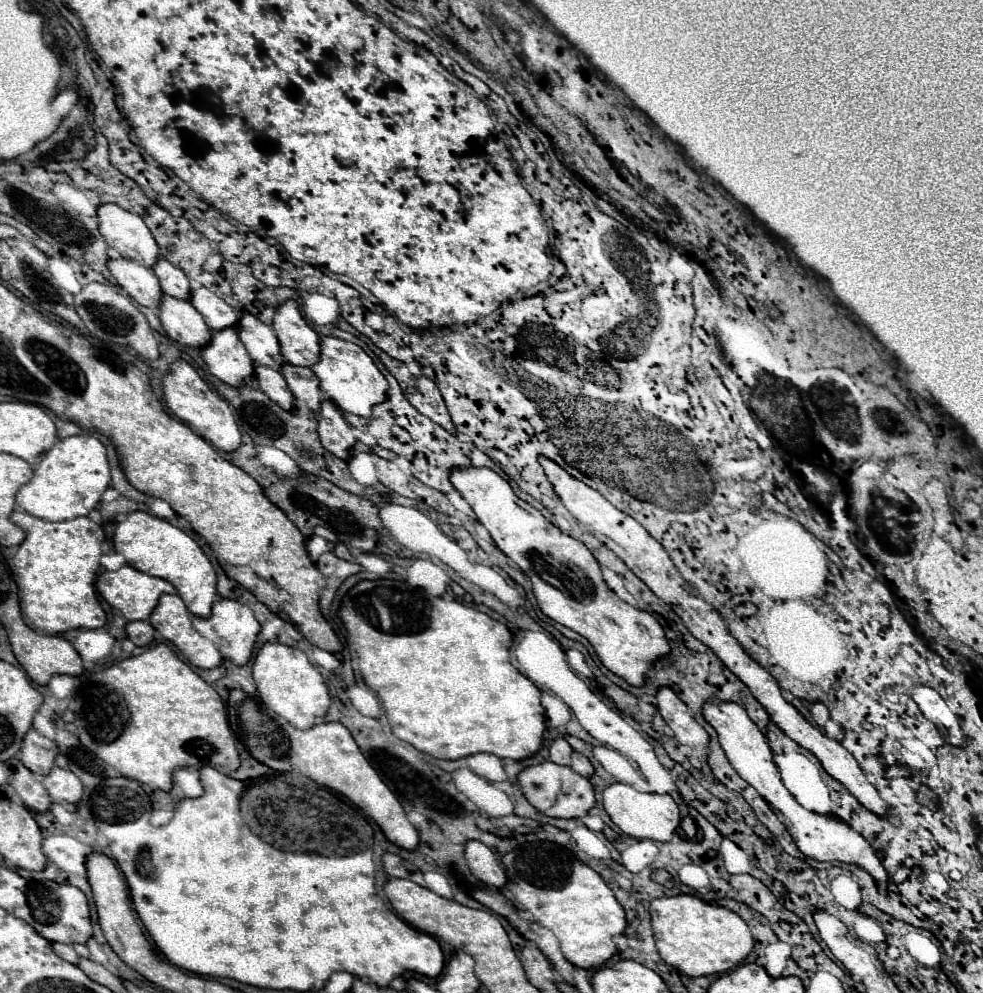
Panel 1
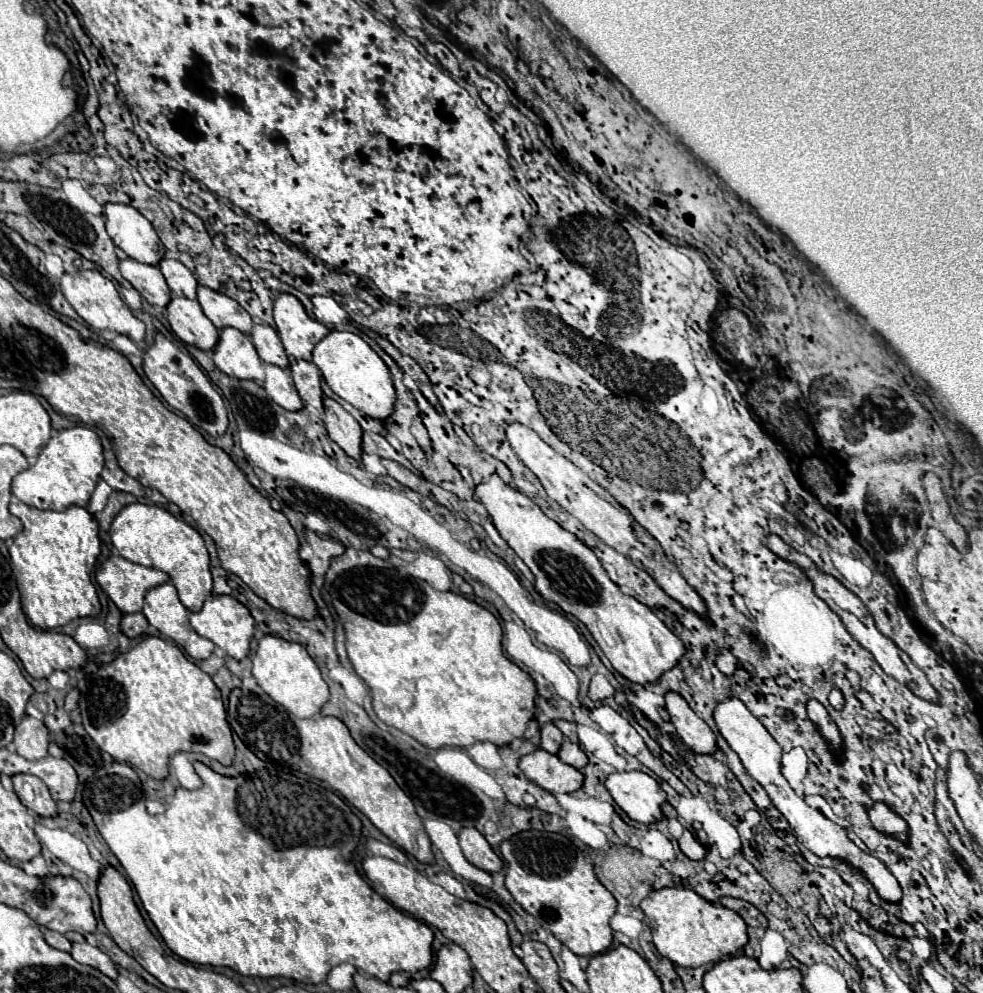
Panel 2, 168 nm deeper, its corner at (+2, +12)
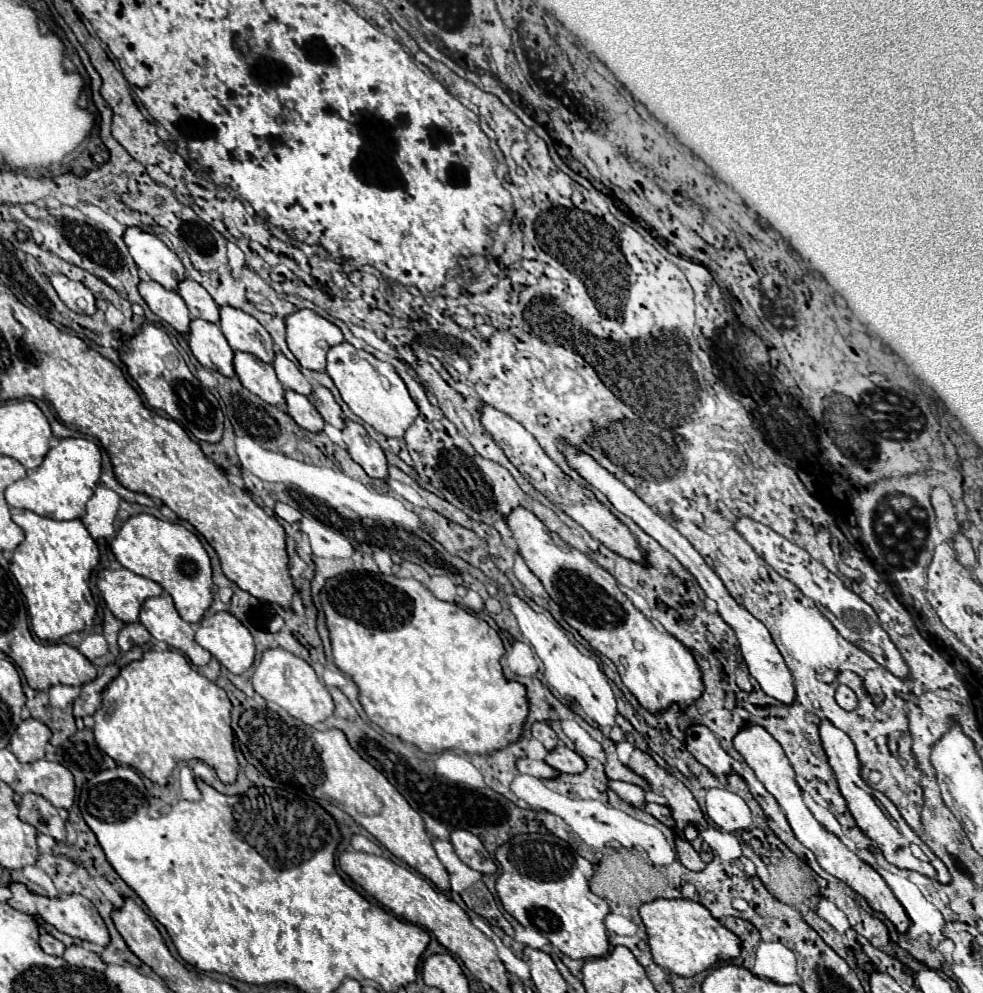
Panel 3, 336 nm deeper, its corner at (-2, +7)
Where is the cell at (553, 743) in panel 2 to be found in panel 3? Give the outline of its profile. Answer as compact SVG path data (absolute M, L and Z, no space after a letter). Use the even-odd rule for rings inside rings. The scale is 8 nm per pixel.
M536 722L536 724L532 726L532 736L538 738L548 752L552 752L552 750L556 748L556 744L558 744L556 732L554 732L546 722Z

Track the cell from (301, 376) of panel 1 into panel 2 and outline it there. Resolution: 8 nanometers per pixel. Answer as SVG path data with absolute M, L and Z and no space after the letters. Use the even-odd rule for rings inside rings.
M296 361L290 363L290 375L294 379L294 385L306 405L312 405L320 413L324 411L324 393L320 387L320 371L310 361Z

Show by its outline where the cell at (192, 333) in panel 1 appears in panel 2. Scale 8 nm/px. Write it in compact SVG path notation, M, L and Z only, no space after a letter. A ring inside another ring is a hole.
M174 297L166 307L166 319L184 343L202 351L212 351L220 339L218 329L202 313L198 301Z

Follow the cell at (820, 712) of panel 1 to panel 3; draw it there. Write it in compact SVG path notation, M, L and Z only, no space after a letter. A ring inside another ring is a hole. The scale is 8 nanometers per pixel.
M822 718L818 722L818 730L820 730L820 738L822 738L822 746L824 746L824 752L828 756L828 762L836 774L836 780L838 780L838 786L840 786L840 792L856 820L856 824L862 828L862 832L882 850L884 858L898 866L898 868L906 868L906 870L916 870L920 874L926 874L942 884L950 882L950 872L948 868L944 866L944 862L920 840L920 836L906 824L906 820L900 816L898 808L878 790L870 788L862 778L860 778L860 762L856 758L856 748L852 744L852 740L848 738L846 732L842 732L840 728L836 728L830 720ZM910 844L918 844L922 848L922 852L926 854L926 860L920 860L912 854L910 850Z

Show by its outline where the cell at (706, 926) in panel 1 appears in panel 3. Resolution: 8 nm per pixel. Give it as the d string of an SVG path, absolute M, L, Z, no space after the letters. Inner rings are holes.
M658 898L642 904L640 916L648 932L654 962L678 976L696 976L698 972L716 966L718 960L732 960L740 954L742 940L716 920L700 902L686 898Z

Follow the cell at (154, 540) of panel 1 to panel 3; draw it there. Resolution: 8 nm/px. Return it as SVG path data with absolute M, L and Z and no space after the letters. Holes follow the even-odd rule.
M136 514L122 524L110 548L124 568L158 582L172 596L178 614L186 622L196 624L204 618L214 600L214 584L210 558L194 532L170 520L160 520L150 514Z

